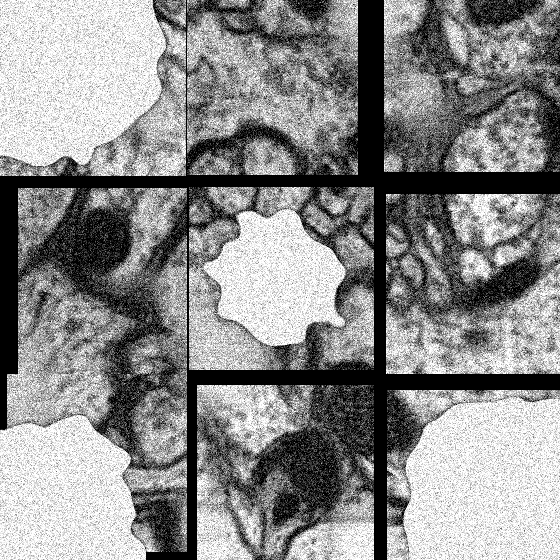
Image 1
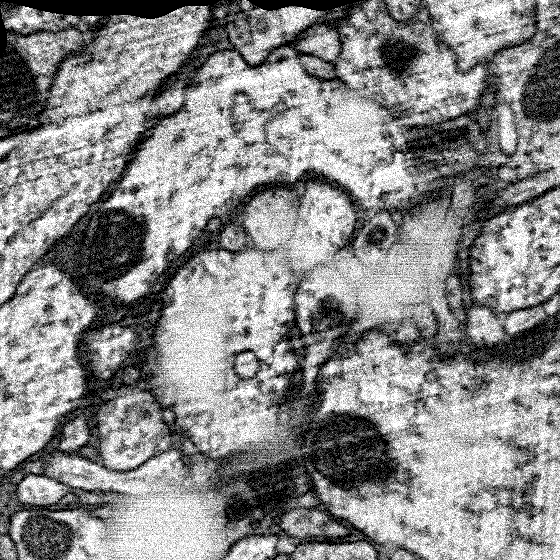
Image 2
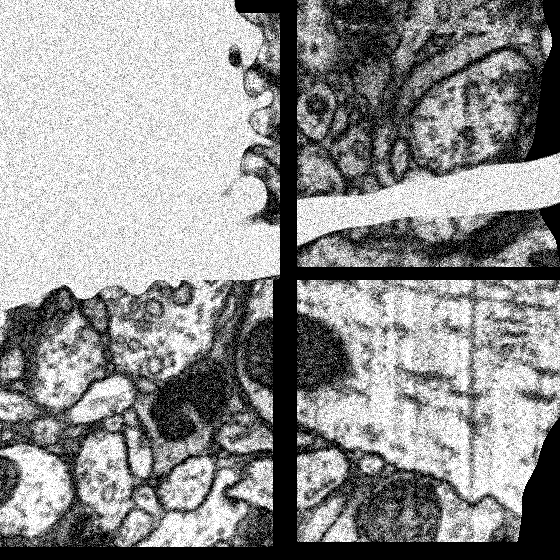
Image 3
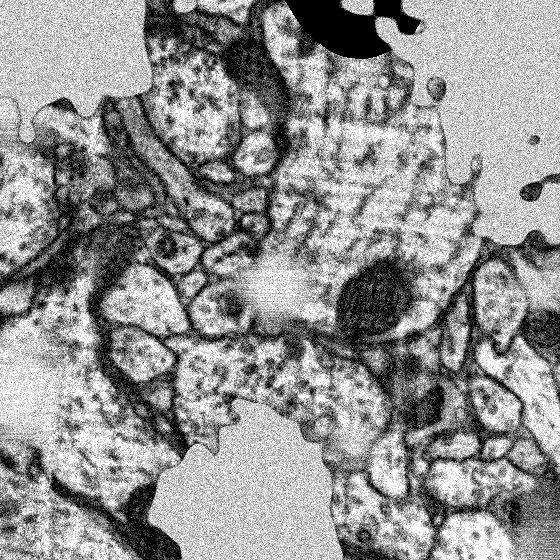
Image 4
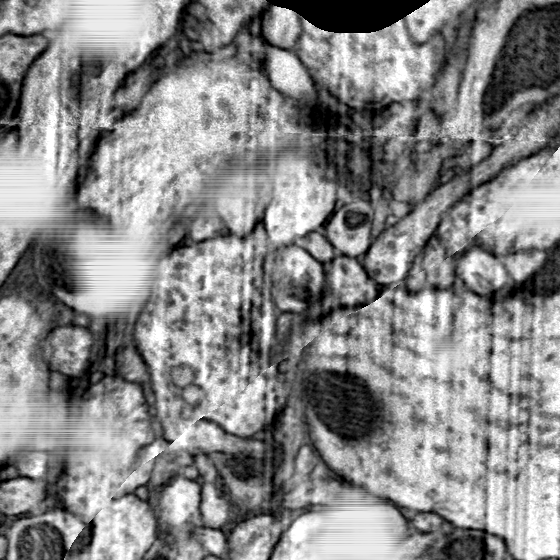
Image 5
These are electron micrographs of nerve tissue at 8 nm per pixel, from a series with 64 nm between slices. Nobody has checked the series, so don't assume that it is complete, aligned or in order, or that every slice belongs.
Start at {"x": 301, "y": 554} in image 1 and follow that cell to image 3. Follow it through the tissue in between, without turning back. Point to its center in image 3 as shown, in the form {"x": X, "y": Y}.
{"x": 185, "y": 488}

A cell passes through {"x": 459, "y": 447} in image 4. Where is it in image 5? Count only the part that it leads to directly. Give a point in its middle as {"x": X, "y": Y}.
{"x": 214, "y": 511}

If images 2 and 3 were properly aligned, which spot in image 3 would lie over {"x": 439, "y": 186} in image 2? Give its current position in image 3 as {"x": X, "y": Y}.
{"x": 378, "y": 56}

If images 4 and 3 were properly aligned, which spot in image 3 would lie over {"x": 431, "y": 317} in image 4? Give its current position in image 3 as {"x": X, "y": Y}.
{"x": 261, "y": 414}

